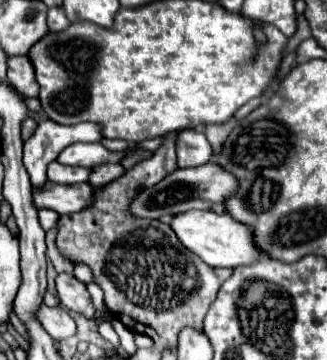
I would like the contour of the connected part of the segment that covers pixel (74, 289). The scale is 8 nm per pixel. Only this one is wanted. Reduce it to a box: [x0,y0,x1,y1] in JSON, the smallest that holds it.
[56,274,94,318]

